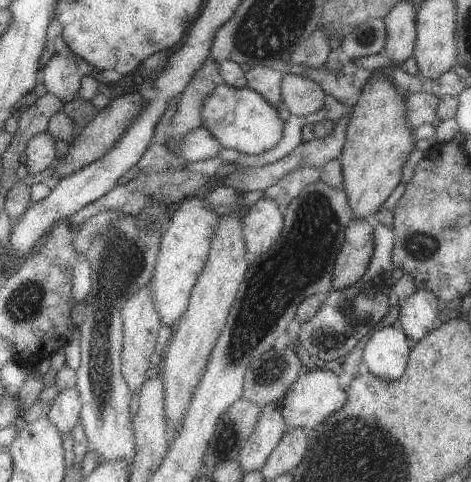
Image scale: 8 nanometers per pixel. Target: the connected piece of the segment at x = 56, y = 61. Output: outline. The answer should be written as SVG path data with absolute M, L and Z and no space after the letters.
M55 55L51 57L37 73L39 83L43 83L47 95L53 95L61 99L63 103L69 103L79 93L79 85L83 77L77 75L77 65L69 57Z

